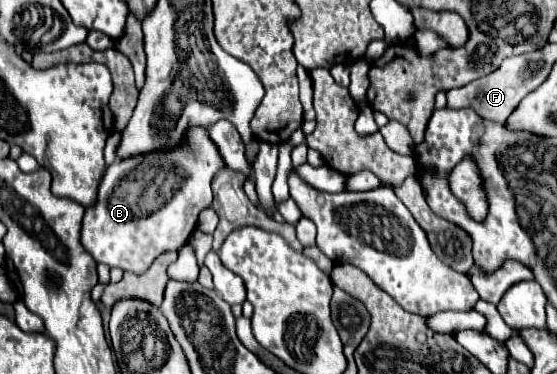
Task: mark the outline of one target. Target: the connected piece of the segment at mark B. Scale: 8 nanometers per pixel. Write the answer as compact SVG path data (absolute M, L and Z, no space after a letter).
M190 126L186 130L184 140L170 150L138 154L110 164L104 174L104 180L100 182L98 204L86 208L84 214L84 224L82 224L84 248L94 256L98 264L104 262L110 268L120 266L122 270L132 270L132 272L148 270L160 252L172 248L178 250L188 242L188 238L196 228L198 214L212 204L212 186L210 186L212 178L224 166L226 164L218 152L218 146L212 142L208 130L202 126Z

